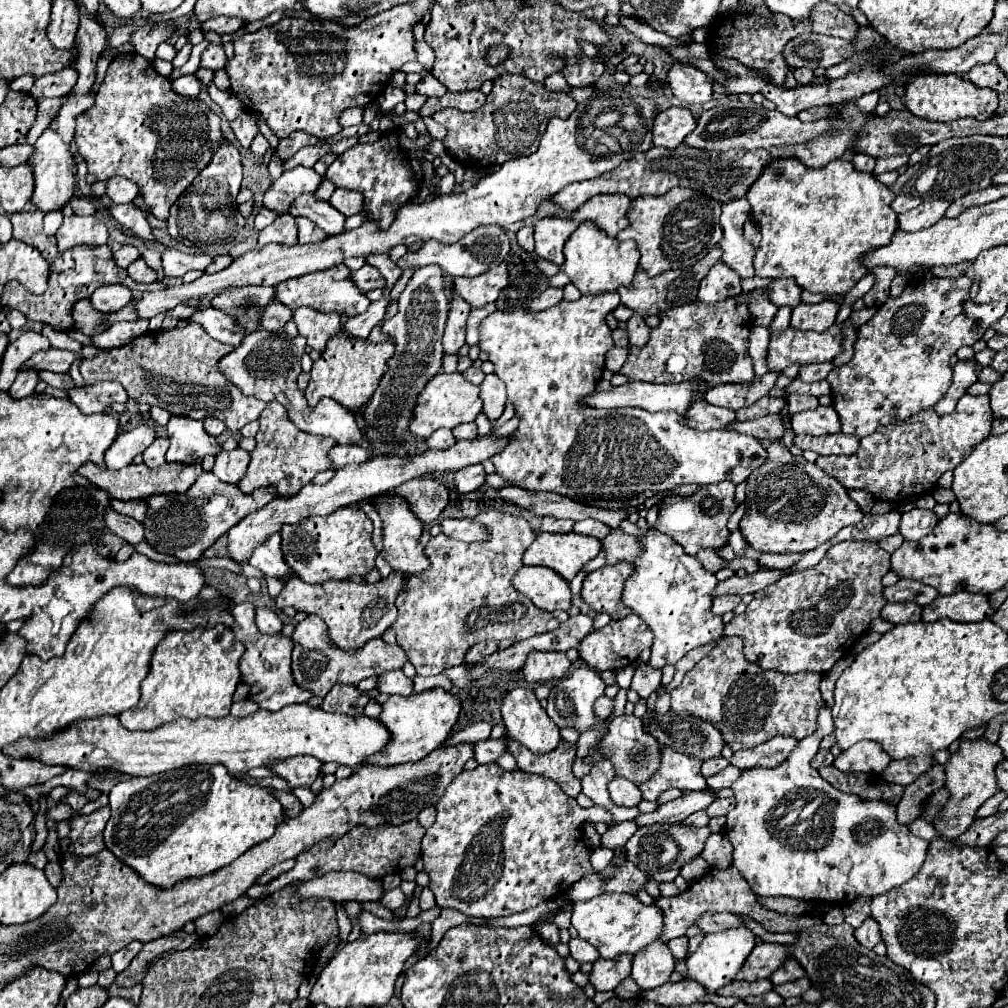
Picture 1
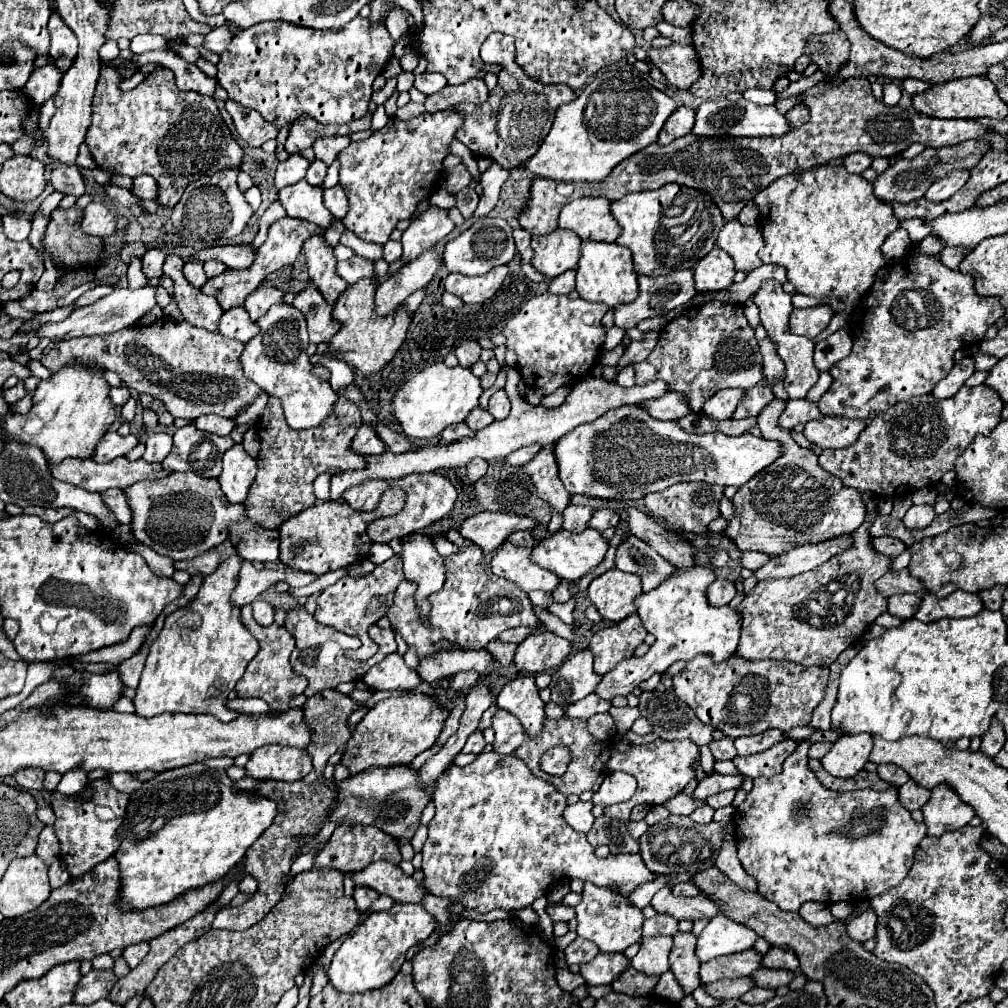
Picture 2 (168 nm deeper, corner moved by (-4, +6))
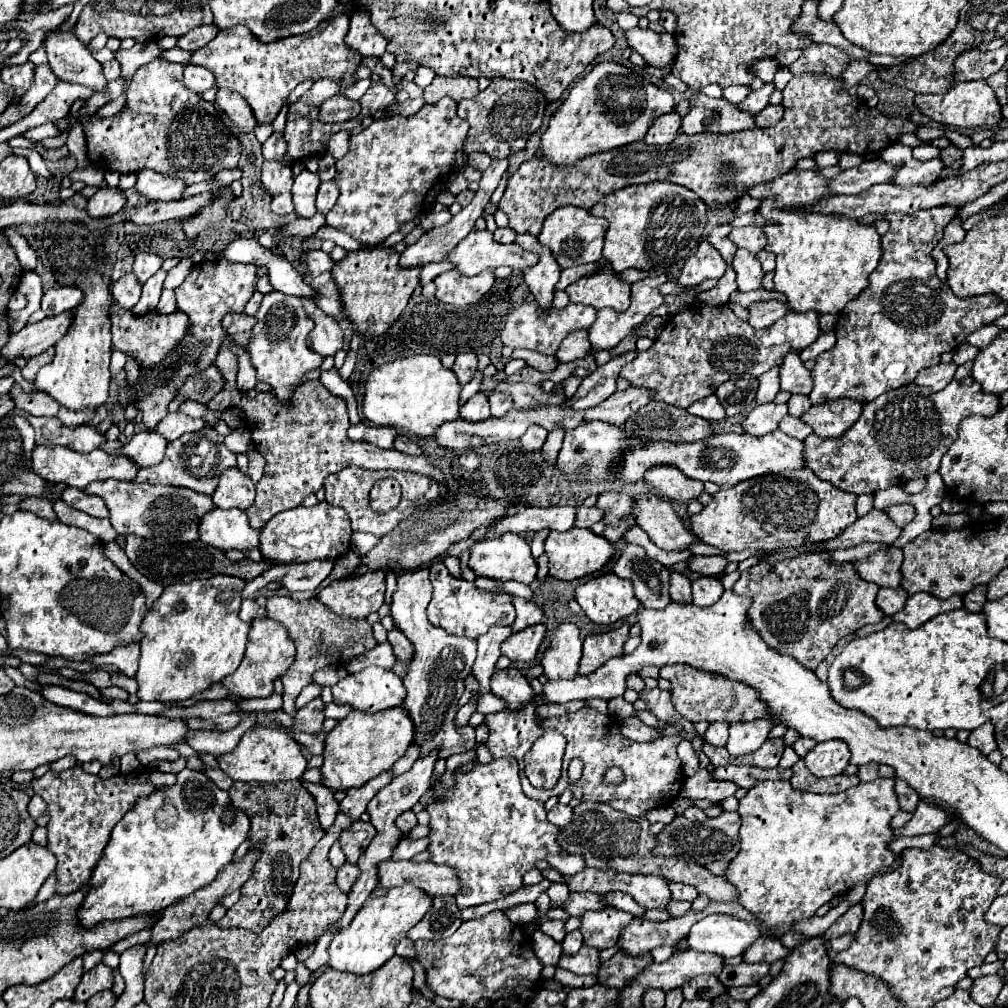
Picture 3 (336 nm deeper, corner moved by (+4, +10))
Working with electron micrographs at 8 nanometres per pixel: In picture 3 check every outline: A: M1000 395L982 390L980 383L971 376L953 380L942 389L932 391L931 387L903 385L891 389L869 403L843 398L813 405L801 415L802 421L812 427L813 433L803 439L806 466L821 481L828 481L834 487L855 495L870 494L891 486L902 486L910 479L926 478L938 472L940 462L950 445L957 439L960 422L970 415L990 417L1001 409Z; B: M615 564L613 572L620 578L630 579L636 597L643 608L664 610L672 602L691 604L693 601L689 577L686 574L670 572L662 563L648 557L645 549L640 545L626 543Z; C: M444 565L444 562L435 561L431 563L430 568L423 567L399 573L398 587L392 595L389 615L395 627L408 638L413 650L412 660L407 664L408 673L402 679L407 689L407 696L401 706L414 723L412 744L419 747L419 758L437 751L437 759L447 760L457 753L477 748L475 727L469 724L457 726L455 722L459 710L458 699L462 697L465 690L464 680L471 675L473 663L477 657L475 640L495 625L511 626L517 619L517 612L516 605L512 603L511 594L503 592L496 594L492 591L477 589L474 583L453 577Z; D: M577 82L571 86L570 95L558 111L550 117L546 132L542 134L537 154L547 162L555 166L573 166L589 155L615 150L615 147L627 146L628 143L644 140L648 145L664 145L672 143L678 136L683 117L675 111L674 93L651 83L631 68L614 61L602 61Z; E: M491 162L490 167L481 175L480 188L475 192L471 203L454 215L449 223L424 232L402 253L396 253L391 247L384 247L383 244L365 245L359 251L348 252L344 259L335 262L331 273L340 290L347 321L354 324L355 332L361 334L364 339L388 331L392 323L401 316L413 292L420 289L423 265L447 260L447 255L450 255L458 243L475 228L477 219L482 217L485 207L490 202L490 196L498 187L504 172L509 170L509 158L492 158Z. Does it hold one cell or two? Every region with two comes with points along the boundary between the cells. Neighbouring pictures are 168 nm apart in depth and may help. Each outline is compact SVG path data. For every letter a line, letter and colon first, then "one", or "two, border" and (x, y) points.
A: two, border (863, 404), (856, 420), (839, 436), (823, 437), (813, 433)
B: two, border (671, 572), (668, 589), (673, 601)
C: two, border (429, 568), (432, 591), (426, 608), (427, 619), (451, 634), (474, 640)
D: two, border (674, 110), (660, 115), (649, 126), (643, 137), (644, 139)
E: two, border (401, 253), (398, 259), (401, 266), (422, 266)

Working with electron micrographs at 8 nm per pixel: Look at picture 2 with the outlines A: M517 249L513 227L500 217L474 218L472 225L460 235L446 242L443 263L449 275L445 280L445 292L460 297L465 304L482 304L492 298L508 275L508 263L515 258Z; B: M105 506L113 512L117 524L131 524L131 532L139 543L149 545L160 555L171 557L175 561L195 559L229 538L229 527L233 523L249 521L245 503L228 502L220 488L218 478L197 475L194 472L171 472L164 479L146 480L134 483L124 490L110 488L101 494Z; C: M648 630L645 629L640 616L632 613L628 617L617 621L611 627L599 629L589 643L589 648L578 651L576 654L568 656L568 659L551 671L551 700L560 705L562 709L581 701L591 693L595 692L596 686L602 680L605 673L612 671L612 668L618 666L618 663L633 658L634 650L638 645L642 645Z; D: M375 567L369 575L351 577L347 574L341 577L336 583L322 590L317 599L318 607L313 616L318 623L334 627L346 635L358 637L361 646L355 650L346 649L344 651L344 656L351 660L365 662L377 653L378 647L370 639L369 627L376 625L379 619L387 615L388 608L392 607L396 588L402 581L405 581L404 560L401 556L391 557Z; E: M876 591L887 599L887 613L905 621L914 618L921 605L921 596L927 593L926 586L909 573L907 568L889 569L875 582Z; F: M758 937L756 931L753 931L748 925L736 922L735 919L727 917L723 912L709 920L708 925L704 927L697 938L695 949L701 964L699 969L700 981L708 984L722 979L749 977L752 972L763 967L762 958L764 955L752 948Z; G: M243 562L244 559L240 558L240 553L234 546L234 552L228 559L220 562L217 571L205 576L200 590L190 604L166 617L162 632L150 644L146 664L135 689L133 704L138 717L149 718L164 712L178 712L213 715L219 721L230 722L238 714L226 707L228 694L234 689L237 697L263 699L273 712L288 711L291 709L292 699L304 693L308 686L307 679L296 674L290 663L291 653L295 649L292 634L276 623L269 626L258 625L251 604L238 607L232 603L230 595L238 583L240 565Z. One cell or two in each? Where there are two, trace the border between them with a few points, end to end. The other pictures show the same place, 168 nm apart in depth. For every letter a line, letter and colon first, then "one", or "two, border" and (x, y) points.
A: two, border (506, 264), (494, 266), (486, 273), (473, 276), (460, 272), (449, 273)
B: two, border (123, 490), (122, 492), (127, 497), (127, 502), (132, 512), (131, 523)
C: two, border (589, 648), (592, 656), (592, 666), (601, 676)
D: one
E: two, border (921, 595), (919, 593), (899, 593), (893, 594), (887, 600)
F: two, border (752, 949), (725, 954), (701, 964)
G: two, border (241, 607), (239, 609), (239, 620), (257, 641), (258, 650), (235, 682), (235, 688)

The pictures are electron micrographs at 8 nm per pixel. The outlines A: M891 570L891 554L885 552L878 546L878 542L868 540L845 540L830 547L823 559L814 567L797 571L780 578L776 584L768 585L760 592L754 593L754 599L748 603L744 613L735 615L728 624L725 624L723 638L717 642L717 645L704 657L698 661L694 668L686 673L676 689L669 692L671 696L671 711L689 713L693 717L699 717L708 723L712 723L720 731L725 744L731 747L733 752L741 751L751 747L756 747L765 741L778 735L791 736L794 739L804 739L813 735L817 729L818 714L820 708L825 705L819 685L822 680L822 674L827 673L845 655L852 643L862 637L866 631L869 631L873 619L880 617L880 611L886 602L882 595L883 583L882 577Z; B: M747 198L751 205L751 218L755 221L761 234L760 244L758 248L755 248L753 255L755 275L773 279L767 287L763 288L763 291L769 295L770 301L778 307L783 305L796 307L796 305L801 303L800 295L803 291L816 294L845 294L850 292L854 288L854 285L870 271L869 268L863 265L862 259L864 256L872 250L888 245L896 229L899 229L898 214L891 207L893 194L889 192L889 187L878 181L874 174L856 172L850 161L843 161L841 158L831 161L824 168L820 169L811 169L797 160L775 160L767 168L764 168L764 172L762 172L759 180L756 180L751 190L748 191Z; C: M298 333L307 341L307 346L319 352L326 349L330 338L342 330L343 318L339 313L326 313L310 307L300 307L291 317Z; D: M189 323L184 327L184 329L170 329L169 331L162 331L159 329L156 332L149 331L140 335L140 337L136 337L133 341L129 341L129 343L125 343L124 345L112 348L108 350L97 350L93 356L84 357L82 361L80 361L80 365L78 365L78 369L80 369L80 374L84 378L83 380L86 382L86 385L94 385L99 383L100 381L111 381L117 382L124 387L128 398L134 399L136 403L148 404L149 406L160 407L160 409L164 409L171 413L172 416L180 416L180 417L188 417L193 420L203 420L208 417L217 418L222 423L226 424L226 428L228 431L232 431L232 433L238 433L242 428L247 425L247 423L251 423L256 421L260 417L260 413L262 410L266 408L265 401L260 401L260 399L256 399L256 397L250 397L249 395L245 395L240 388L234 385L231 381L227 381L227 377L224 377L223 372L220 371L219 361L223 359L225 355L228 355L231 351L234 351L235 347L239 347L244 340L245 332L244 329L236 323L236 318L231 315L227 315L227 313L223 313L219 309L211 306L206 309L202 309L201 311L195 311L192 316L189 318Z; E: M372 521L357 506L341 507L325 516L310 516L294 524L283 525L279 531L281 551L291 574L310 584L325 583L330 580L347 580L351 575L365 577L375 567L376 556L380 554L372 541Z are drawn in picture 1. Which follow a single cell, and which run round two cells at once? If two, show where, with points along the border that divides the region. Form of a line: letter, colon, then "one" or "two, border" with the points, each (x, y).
A: two, border (723, 636), (738, 636), (742, 641), (743, 656), (762, 668), (821, 674)
B: two, border (773, 279), (777, 277), (790, 277), (803, 290)
C: one
D: two, border (190, 322), (197, 322), (213, 338), (225, 344), (230, 344), (234, 348)
E: one

